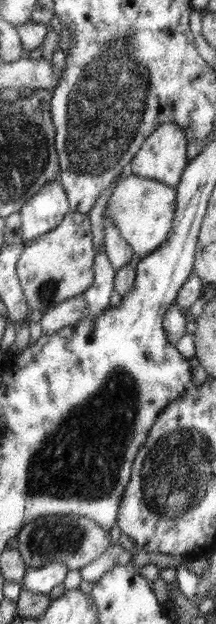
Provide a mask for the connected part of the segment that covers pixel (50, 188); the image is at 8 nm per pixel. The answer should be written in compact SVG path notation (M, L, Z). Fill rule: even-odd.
M58 180L49 182L30 201L21 206L23 240L33 241L54 230L72 212L65 188Z

